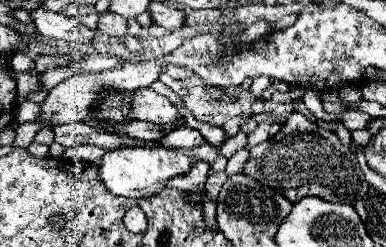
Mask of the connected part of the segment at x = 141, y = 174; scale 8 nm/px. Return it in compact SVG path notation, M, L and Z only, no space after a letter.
M122 147L108 151L98 161L98 177L106 185L106 189L114 195L138 199L138 197L150 197L164 189L166 181L174 175L186 173L190 169L190 161L180 151L170 151L164 147L156 149L142 149L142 147Z

